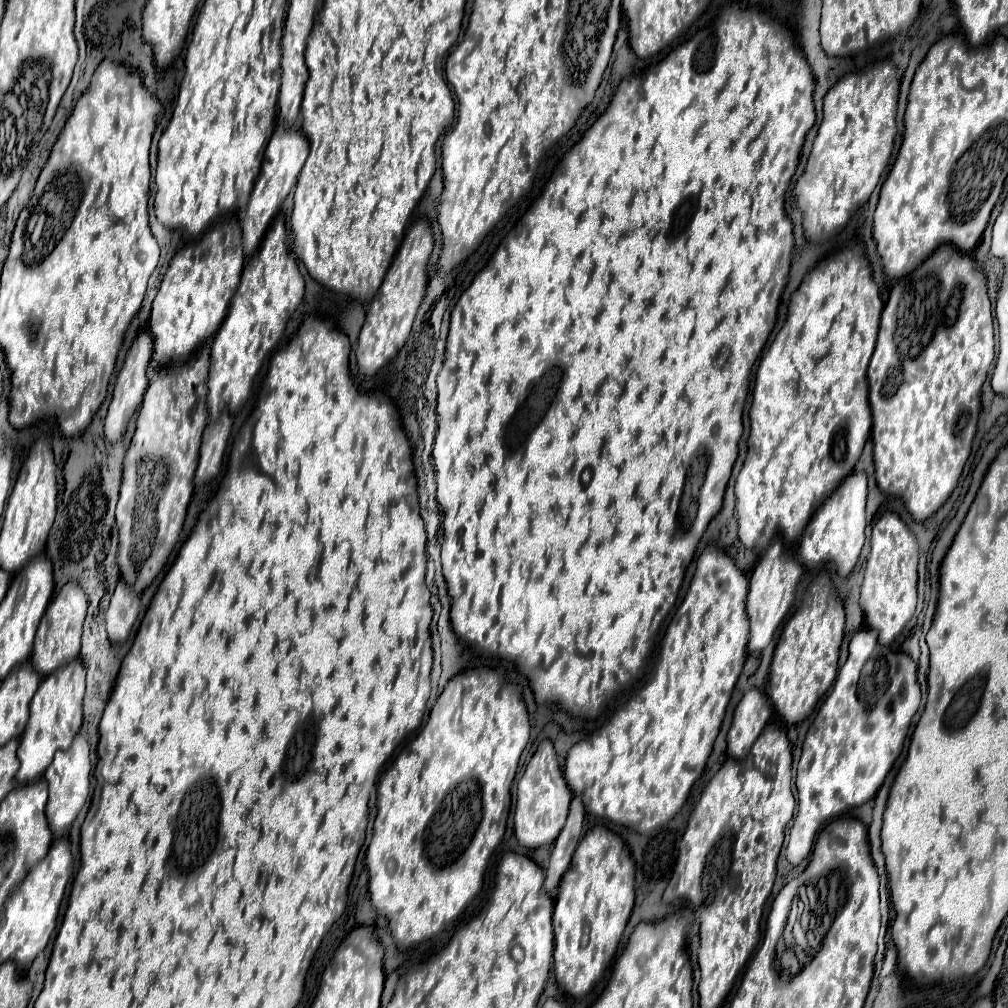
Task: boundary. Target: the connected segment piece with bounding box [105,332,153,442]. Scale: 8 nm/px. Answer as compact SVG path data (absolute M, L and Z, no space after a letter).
M141 332L137 336L137 340L133 342L133 346L129 348L127 352L127 358L125 358L125 364L117 376L117 382L115 382L115 392L113 392L113 400L109 404L109 414L105 418L105 436L109 442L117 442L131 416L135 414L135 410L141 406L143 402L143 396L145 396L145 390L149 386L149 380L147 380L147 368L149 368L149 360L151 360L151 354L153 354L153 338L147 334L147 332Z

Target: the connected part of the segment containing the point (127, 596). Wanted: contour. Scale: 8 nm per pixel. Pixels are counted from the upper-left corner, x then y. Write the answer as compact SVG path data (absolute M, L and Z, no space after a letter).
M119 580L111 604L107 608L107 634L111 644L123 644L137 620L139 614L139 594L135 594L123 580Z

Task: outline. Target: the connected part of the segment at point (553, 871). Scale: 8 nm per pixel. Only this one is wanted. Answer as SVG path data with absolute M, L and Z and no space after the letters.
M573 798L571 808L569 808L569 818L565 828L561 830L559 838L553 844L553 852L551 852L551 860L549 860L549 868L547 868L547 878L543 884L543 890L555 898L557 896L557 886L565 874L565 870L569 868L571 856L579 844L581 838L581 828L583 828L583 820L585 820L585 810L581 806L581 798Z

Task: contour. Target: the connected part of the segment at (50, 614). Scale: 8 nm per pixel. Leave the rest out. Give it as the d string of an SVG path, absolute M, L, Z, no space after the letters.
M67 582L61 588L61 592L47 606L47 612L43 614L37 636L35 636L31 664L37 670L37 674L47 676L53 670L69 664L73 658L79 656L81 626L83 626L83 620L85 620L85 612L87 612L87 596L85 596L83 588L77 582Z

